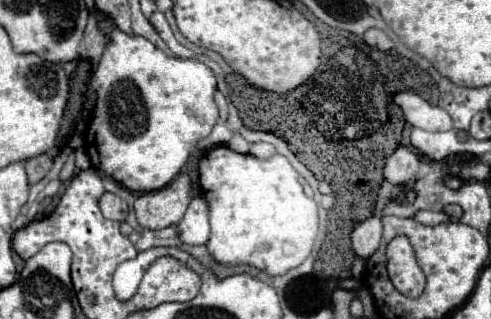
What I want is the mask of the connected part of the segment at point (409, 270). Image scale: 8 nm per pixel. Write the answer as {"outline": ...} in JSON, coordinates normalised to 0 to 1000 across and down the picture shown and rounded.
{"outline":[[[823,740],[802,746],[790,765],[786,803],[790,803],[790,859],[794,859],[802,903],[835,934],[855,928],[868,878],[847,821],[843,784],[839,784],[831,746],[823,746]]]}

